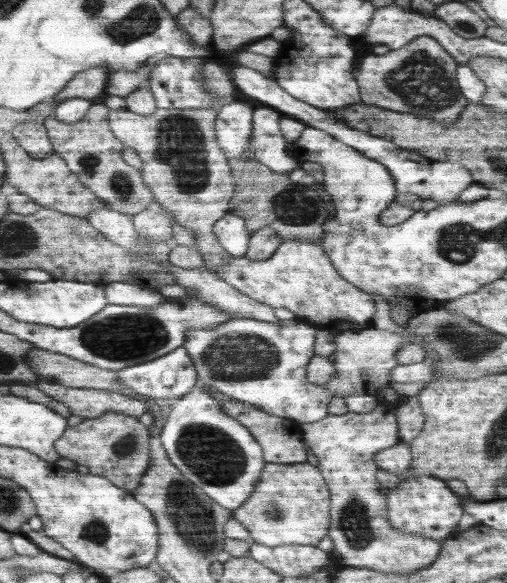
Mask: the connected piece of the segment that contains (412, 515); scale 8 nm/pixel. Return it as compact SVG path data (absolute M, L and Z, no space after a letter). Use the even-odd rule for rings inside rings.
M427 474L409 476L398 485L388 489L387 519L389 525L401 533L423 535L435 541L443 541L455 532L461 515L460 497L447 487L445 480Z

